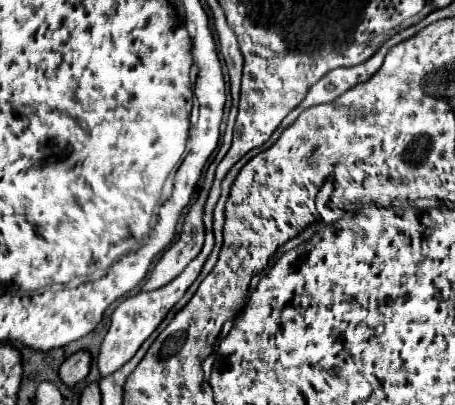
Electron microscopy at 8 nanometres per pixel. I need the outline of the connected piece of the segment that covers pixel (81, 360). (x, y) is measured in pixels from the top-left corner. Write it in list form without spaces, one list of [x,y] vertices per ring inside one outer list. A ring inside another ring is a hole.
[[[80,350],[72,356],[68,356],[60,366],[60,380],[68,386],[78,384],[80,380],[84,380],[88,376],[90,364],[92,364],[92,354],[88,350]]]

